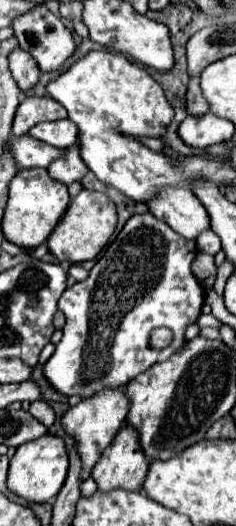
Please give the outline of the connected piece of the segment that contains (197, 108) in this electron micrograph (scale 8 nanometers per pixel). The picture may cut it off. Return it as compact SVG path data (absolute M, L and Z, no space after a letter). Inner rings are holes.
M199 77L189 81L189 89L187 89L187 111L189 111L189 115L205 115L209 111L209 103L205 103L205 97L201 95Z

